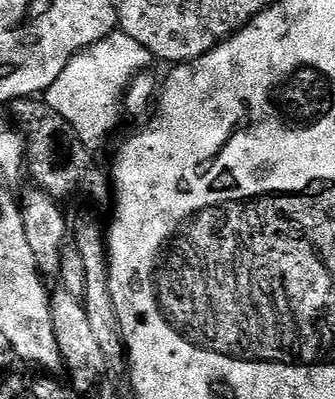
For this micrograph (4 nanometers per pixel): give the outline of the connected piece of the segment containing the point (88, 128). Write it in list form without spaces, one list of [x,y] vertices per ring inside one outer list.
[[[119,29],[114,30],[113,34],[95,41],[95,45],[73,55],[71,61],[67,61],[63,73],[55,77],[55,85],[44,92],[43,99],[75,129],[83,143],[101,143],[117,127],[117,117],[121,114],[118,104],[129,90],[129,84],[136,75],[148,72],[149,63],[153,62],[153,54],[143,49],[139,41],[127,37],[127,33]]]

